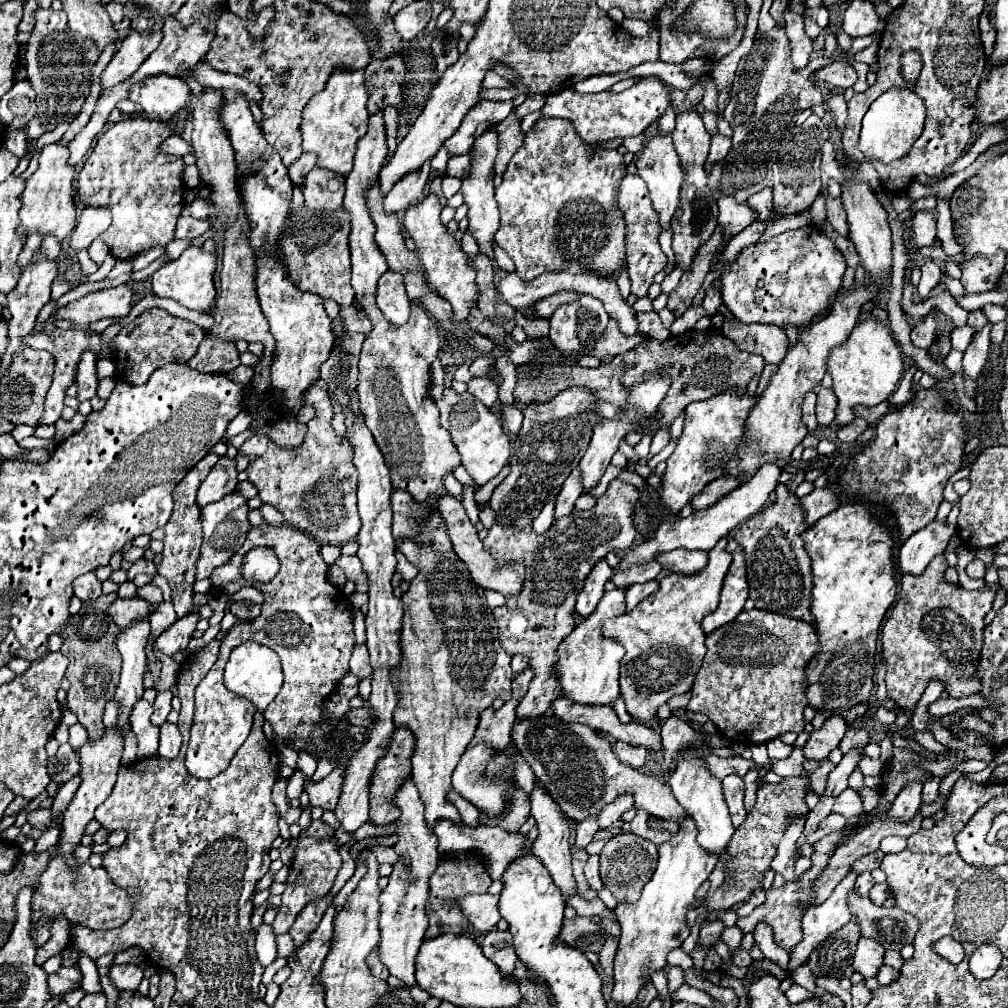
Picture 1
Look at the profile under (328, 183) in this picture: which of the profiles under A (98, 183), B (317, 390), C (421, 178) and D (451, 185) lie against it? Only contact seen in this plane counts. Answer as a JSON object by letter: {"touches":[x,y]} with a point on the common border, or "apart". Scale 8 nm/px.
{"A":"apart","B":"apart","C":"apart","D":"apart"}

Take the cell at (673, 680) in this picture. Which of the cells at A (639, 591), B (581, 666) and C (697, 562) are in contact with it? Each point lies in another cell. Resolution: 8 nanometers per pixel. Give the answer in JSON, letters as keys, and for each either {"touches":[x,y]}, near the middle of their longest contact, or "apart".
{"A":{"touches":[644,599]},"B":{"touches":[620,644]},"C":{"touches":[693,572]}}

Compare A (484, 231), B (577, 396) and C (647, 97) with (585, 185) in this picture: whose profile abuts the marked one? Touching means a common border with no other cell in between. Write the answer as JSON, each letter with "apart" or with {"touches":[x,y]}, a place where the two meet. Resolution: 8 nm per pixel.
{"A":{"touches":[499,213]},"B":"apart","C":{"touches":[574,128]}}

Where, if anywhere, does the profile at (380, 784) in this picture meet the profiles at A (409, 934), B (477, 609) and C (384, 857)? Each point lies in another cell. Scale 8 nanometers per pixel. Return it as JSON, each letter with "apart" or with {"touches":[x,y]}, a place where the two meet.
{"A":{"touches":[393,796]},"B":{"touches":[413,746]},"C":"apart"}

